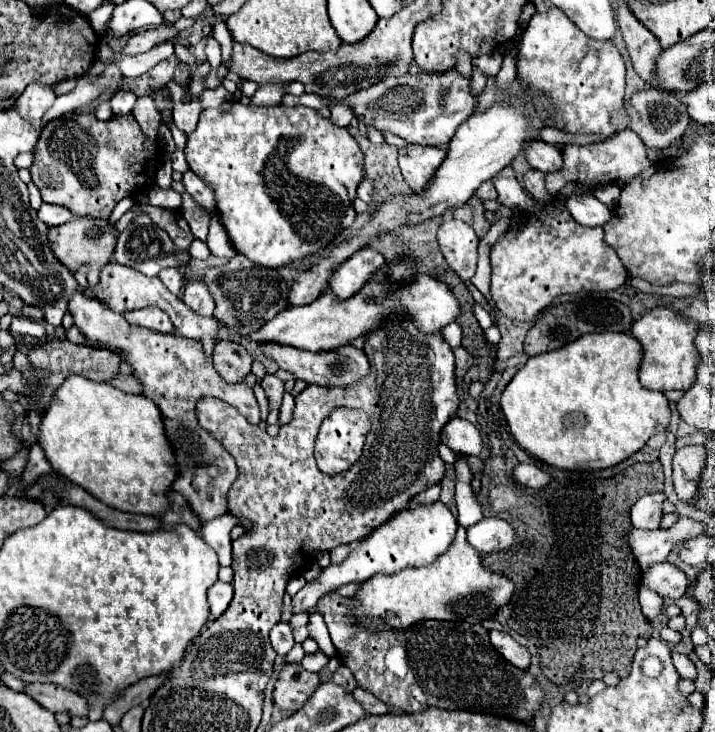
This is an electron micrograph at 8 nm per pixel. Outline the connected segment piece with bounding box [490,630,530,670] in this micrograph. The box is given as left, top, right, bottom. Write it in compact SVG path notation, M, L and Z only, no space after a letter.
M492 630L490 632L490 642L494 644L494 648L516 668L526 670L530 664L530 652L526 648L522 648L510 634L506 632L498 632Z

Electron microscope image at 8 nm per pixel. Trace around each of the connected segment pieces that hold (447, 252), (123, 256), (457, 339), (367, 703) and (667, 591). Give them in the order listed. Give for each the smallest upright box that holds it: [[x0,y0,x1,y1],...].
[[438,220,478,282],[114,214,180,276],[442,322,462,348],[352,688,390,714],[642,562,688,600]]

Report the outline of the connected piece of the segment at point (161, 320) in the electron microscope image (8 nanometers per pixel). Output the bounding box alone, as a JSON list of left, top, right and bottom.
[122,308,174,334]

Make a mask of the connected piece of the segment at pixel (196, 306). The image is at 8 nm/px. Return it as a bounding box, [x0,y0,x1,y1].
[184,280,214,316]

